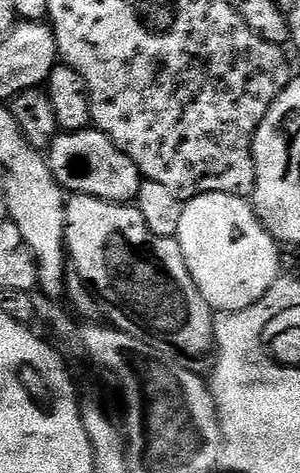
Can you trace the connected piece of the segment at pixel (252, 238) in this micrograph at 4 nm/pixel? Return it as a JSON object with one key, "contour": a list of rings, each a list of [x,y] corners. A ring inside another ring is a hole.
{"contour":[[[204,194],[185,203],[176,239],[203,300],[214,312],[234,314],[243,308],[251,308],[251,304],[259,301],[282,277],[281,250],[277,239],[265,231],[252,205],[233,194]]]}

